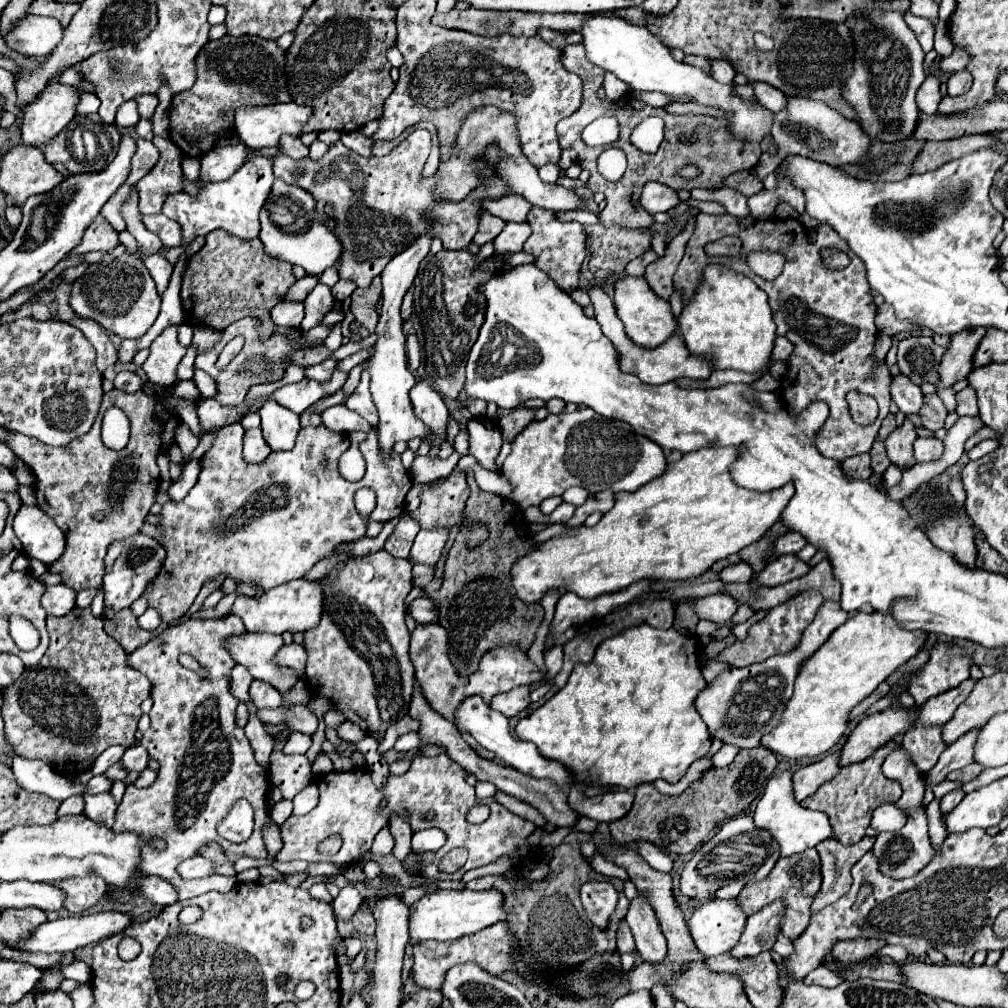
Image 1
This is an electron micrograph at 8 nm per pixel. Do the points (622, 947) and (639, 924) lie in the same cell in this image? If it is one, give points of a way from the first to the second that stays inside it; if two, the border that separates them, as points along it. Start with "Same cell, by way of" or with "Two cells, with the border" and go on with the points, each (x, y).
Two cells, with the border (625, 918), (626, 922), (628, 922), (628, 926), (630, 926), (630, 930), (632, 930), (632, 934), (634, 935), (637, 953)

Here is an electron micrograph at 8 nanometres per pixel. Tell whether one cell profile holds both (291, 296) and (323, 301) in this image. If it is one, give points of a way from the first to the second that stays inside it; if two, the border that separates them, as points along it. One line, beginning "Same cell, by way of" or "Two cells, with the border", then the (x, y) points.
Two cells, with the border (304, 302), (306, 296), (308, 296), (308, 294), (316, 287), (316, 284), (319, 282)

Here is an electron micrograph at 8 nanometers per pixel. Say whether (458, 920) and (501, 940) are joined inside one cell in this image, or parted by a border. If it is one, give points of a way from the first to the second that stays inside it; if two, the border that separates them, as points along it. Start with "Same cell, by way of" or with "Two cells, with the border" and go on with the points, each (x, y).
Two cells, with the border (414, 946), (420, 944), (420, 942), (430, 940), (438, 942), (457, 940), (462, 936), (475, 934), (492, 924), (505, 921)

